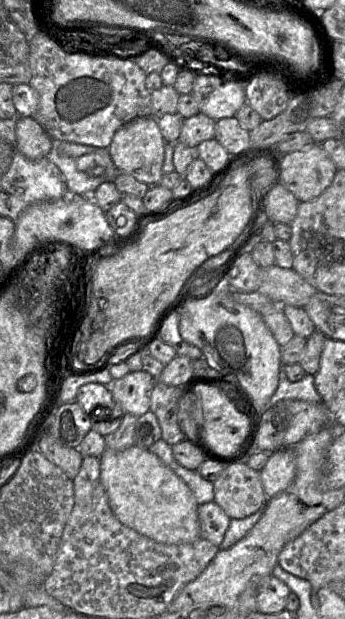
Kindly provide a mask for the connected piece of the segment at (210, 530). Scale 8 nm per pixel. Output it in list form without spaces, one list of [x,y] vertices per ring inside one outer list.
[[[212,501],[199,505],[198,520],[201,538],[220,547],[229,528],[231,518],[215,501]]]

